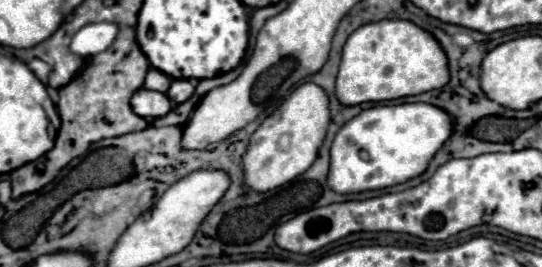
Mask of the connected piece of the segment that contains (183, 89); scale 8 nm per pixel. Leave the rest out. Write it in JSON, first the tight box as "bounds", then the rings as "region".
{"bounds":[168,80,194,104],"region":[[[172,80],[172,86],[168,90],[168,98],[176,104],[186,102],[194,94],[194,84],[190,80]]]}

